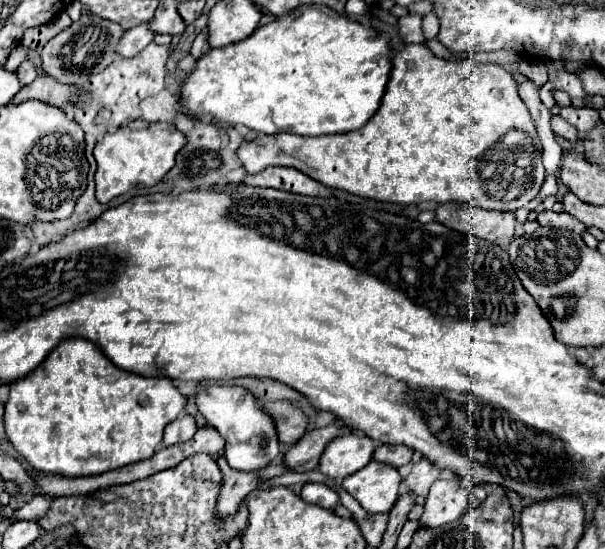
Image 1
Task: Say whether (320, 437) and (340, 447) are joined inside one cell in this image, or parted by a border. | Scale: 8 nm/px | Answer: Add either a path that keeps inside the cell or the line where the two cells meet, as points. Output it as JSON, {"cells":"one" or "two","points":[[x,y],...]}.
{"cells":"two","points":[[318,469],[321,456],[327,444],[349,430]]}

